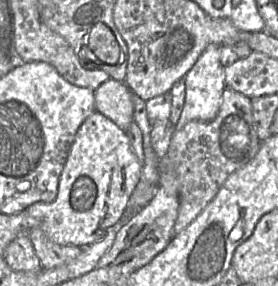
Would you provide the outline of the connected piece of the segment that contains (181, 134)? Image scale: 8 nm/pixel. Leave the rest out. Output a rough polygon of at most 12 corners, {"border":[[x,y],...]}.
{"border":[[228,86],[213,120],[174,132],[173,236],[261,143],[251,98]]}

